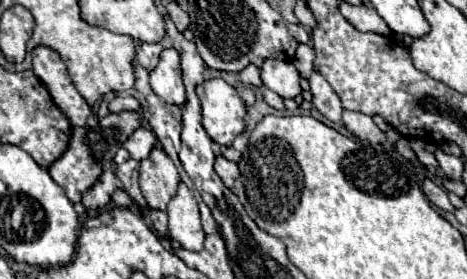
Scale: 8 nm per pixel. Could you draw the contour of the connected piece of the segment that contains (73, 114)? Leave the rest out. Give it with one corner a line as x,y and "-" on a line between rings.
36,46
32,52
32,70
48,88
56,106
68,116
70,124
84,126
92,110
74,88
60,54
48,46

